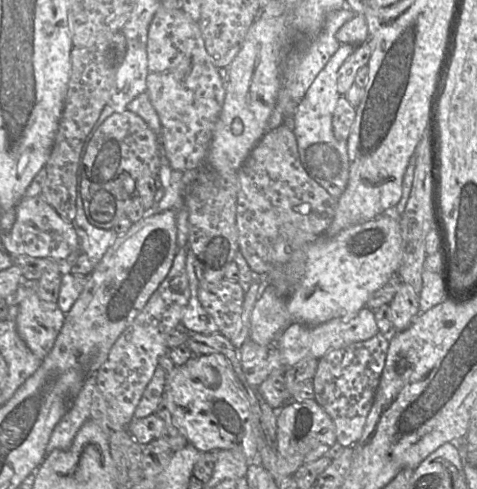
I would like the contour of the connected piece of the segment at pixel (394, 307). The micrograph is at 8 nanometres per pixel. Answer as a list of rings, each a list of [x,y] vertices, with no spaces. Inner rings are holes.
[[[401,283],[394,298],[389,305],[389,320],[393,324],[395,331],[407,329],[421,313],[419,308],[419,294],[412,286]]]

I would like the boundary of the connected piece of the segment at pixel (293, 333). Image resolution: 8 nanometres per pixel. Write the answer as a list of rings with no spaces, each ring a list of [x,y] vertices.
[[[364,307],[352,316],[335,318],[315,326],[292,322],[280,333],[278,347],[282,364],[287,368],[306,358],[318,360],[331,350],[368,340],[378,333],[379,329],[375,321],[374,311]]]

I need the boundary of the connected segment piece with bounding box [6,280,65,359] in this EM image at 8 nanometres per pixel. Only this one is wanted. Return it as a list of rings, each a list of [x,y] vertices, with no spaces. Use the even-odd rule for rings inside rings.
[[[23,280],[16,292],[6,298],[6,303],[18,306],[16,329],[28,348],[38,358],[46,357],[65,320],[58,304],[41,300],[34,287],[23,285]]]

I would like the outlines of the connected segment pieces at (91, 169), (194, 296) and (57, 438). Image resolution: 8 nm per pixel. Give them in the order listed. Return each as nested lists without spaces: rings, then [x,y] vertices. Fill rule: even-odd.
[[[126,109],[106,118],[85,143],[77,171],[77,193],[81,197],[89,223],[97,228],[112,229],[126,216],[129,202],[124,200],[125,194],[119,176],[128,174],[134,180],[146,176],[156,178],[159,168],[155,134],[140,116]]]
[[[187,253],[186,274],[188,278],[190,296],[181,318],[181,325],[188,330],[203,335],[218,333],[218,327],[213,319],[205,312],[198,299],[198,280],[195,275],[195,255]]]
[[[94,374],[85,381],[72,407],[54,428],[47,444],[47,454],[70,448],[79,429],[90,419],[91,395],[93,398],[95,390],[98,389]]]

